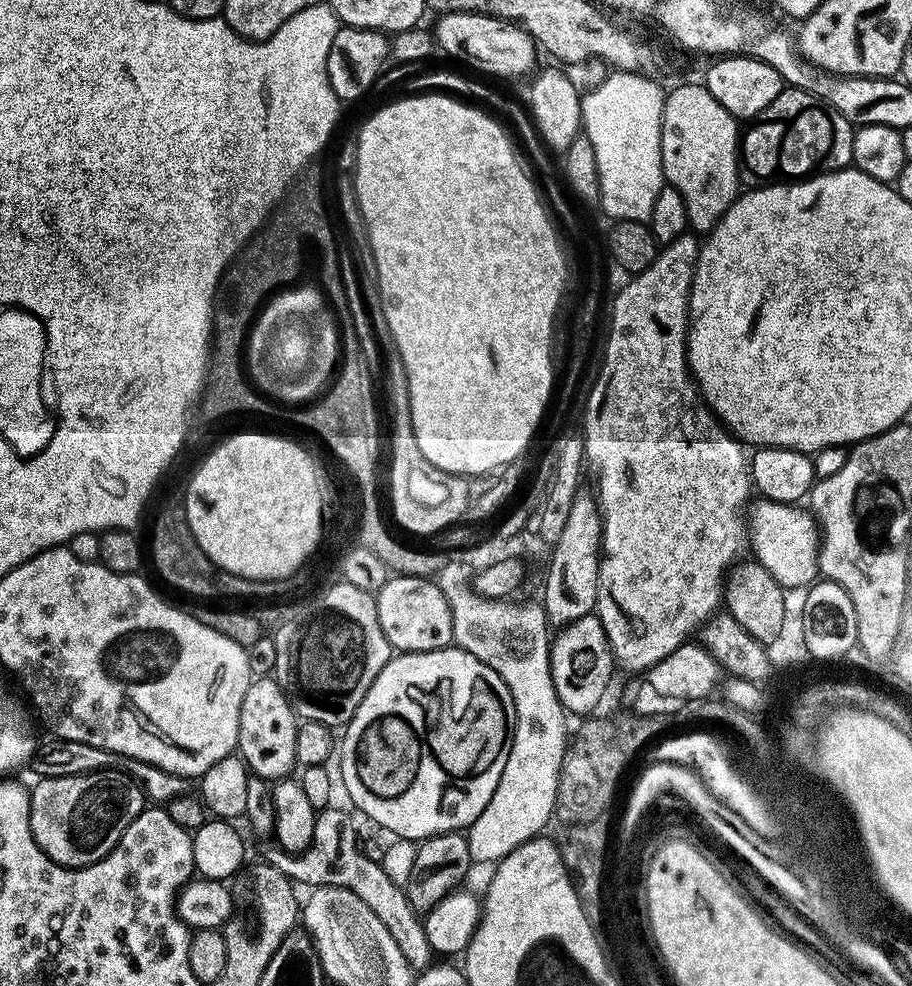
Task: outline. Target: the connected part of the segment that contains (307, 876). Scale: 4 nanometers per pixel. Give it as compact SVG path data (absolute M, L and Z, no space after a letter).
M323 808L316 813L314 838L304 852L288 852L282 847L271 846L265 850L263 859L282 870L282 874L286 874L297 885L308 884L309 889L338 886L358 894L358 898L362 898L362 902L366 902L366 906L378 914L382 926L390 930L409 966L413 970L431 967L434 964L434 953L426 938L423 919L410 906L403 887L388 876L382 864L364 856L356 841L356 828L350 817L347 811Z

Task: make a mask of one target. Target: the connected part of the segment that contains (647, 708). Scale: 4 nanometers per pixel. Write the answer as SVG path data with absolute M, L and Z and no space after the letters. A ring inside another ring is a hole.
M694 642L680 644L678 650L672 651L666 658L660 660L653 667L643 673L640 685L636 688L636 708L640 714L650 716L667 715L669 700L689 700L707 699L716 684L722 678L722 669L715 657L707 649ZM721 675L721 676L720 676Z

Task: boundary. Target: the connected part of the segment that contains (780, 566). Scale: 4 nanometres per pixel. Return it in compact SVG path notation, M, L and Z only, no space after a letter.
M757 499L746 516L750 552L785 590L807 589L817 579L820 529L812 513L800 506Z

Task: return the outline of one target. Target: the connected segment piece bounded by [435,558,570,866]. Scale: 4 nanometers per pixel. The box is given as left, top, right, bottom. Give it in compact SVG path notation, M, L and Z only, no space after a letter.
M452 558L435 581L450 606L455 647L474 654L478 662L490 666L490 670L506 682L516 711L510 754L502 778L498 778L498 790L494 790L494 798L486 802L486 810L482 810L466 830L470 858L477 865L492 866L527 840L537 839L548 819L553 819L558 774L562 770L564 751L568 749L570 728L568 732L568 724L564 721L566 709L554 690L548 662L550 625L543 607L539 603L511 604L508 598L484 597L470 583L473 574L470 564Z

